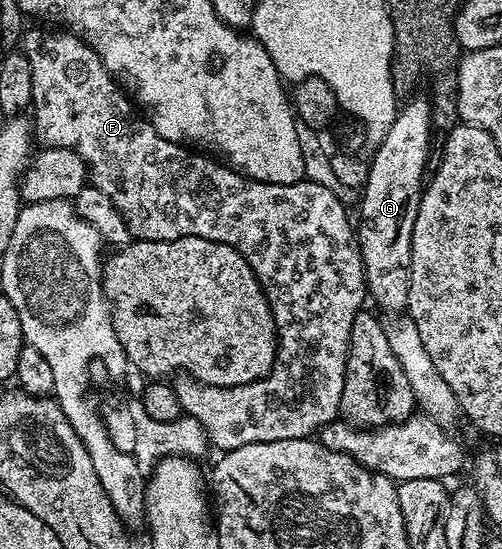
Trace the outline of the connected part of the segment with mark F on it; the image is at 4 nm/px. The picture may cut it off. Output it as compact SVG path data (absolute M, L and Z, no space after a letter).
M44 27L48 29L32 29L28 34L25 32L22 37L22 51L26 55L26 59L30 59L30 71L32 72L32 104L31 108L36 109L36 121L34 117L34 129L40 137L44 140L43 144L45 146L56 148L62 147L63 149L69 149L74 151L79 155L84 164L88 167L88 175L90 178L90 184L94 187L98 187L98 191L103 191L106 195L110 195L110 203L114 203L114 207L118 207L118 211L122 215L122 219L126 219L128 224L128 229L132 232L133 238L137 241L166 241L166 240L178 240L183 236L200 236L202 239L216 240L218 243L228 244L232 248L236 248L238 252L241 253L242 258L246 259L246 263L253 268L254 275L258 280L260 280L260 288L263 289L266 299L268 300L268 306L272 312L272 318L276 324L276 361L272 364L272 370L267 373L264 377L260 378L259 381L251 381L245 385L231 385L230 387L222 387L221 385L207 385L199 381L197 377L191 375L180 375L171 382L174 387L174 391L178 395L178 403L182 403L185 414L187 416L193 417L194 419L200 421L202 427L204 428L205 435L208 437L209 442L213 446L217 445L220 451L227 451L229 449L237 449L238 447L246 447L250 443L266 443L267 441L281 441L282 439L298 439L299 437L311 438L313 434L328 425L329 422L337 420L338 414L340 413L340 400L342 399L342 387L344 386L344 376L346 375L346 359L348 358L348 345L350 344L350 331L352 330L352 324L357 315L365 308L364 297L366 301L366 278L364 276L364 260L360 258L360 251L357 242L354 240L354 225L348 222L348 213L344 210L344 205L340 202L341 194L335 189L327 189L324 186L320 186L316 182L310 180L302 180L298 183L290 183L289 185L275 185L274 183L262 183L261 181L255 181L253 177L245 177L242 173L237 173L235 169L229 167L227 164L221 163L219 160L213 159L211 156L205 155L200 151L189 152L187 148L183 145L175 145L170 143L170 139L162 139L162 135L158 135L158 131L154 131L154 127L147 121L137 110L134 108L133 102L130 100L129 94L125 92L123 88L118 84L115 77L109 73L108 68L106 68L100 61L100 57L96 52L89 47L81 37L75 37L74 34L67 31L57 31L52 27Z

